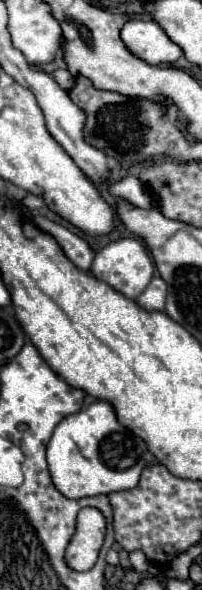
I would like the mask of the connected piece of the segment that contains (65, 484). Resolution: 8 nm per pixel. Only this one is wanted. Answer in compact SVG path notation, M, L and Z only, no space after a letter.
M96 401L88 409L64 417L54 429L46 459L56 489L68 499L132 489L138 485L140 473L146 465L134 433L120 425L114 407L108 401Z

